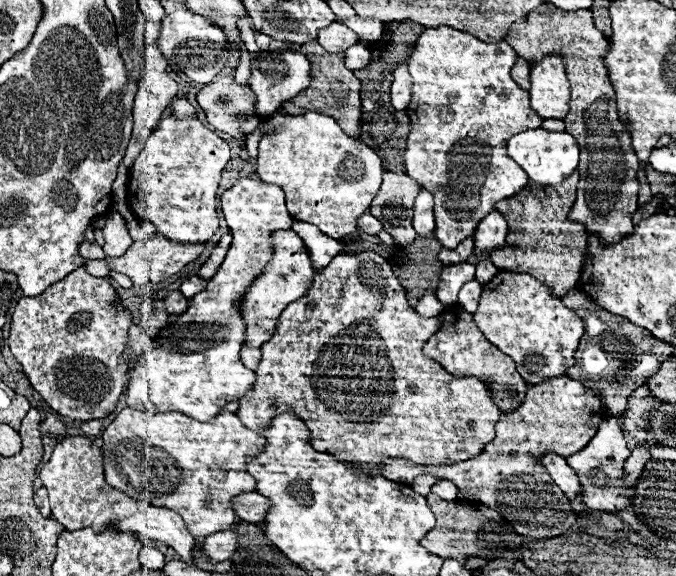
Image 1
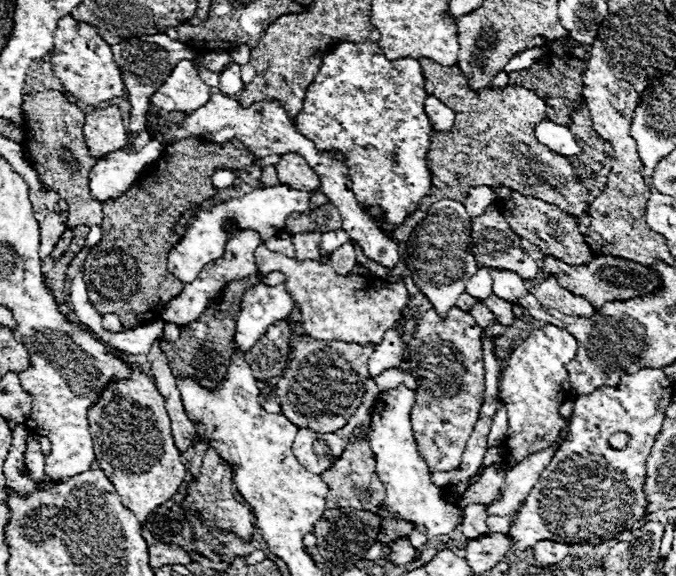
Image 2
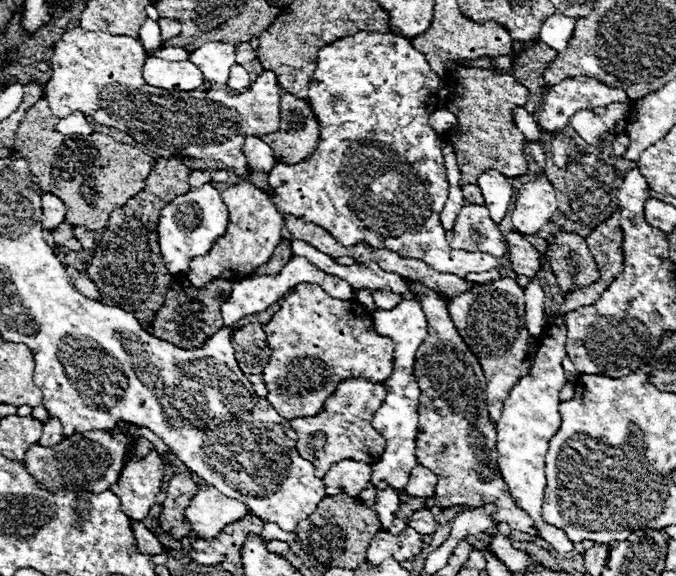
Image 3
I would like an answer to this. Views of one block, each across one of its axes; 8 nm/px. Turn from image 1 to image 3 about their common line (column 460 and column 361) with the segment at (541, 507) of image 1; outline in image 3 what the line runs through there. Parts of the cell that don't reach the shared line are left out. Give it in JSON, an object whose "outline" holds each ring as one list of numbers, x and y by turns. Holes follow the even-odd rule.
{"outline":[[340,460,332,464,332,468,324,476,326,494,336,496,344,492,356,498,370,484,370,474,372,474,372,466,366,462]]}

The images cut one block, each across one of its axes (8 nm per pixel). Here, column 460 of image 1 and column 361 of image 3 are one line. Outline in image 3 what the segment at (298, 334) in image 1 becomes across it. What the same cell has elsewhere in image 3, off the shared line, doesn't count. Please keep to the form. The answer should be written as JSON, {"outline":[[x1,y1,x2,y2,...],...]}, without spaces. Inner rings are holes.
{"outline":[[348,378,324,402,324,410,320,412,320,416,296,418,290,422,290,426,298,434,298,452,314,464,316,476,324,476,328,468,342,458,362,460,368,464,378,460,386,440,382,440,382,436,372,428,370,422,384,396,386,390,380,382,370,382,366,378]]}

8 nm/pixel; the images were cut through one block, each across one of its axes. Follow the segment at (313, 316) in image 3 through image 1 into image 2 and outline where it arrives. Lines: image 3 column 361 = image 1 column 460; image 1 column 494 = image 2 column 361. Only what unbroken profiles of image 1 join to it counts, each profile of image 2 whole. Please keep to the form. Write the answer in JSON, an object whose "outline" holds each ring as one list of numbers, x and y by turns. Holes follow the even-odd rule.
{"outline":[[302,334,292,346,292,360,276,384,280,408,284,416,298,428,310,428,318,434,336,432,346,426,350,416,364,400,364,382,368,380,368,358,376,350,374,344,346,344,312,340]]}

